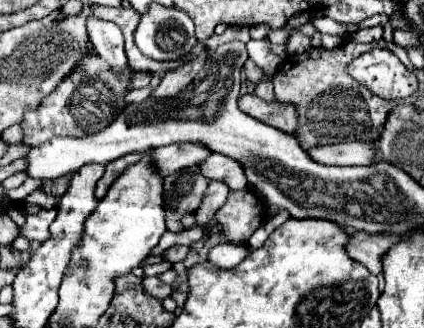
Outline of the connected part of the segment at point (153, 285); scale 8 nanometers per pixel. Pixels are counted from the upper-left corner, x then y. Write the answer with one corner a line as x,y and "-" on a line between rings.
146,277
144,285
146,285
146,293
150,293
156,299
166,299
166,297
170,297
174,293
172,285
162,283
158,277

